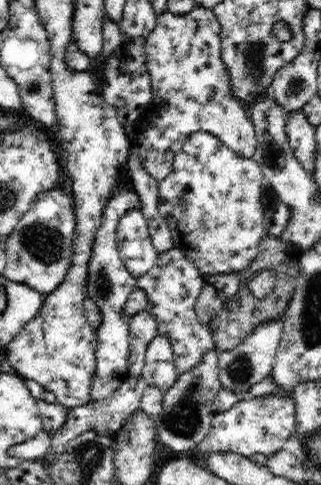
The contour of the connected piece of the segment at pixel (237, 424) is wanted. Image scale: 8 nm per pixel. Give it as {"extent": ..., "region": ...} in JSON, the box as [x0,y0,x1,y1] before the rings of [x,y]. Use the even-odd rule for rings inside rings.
{"extent":[198,395,297,458],"region":[[[265,395],[245,399],[235,403],[228,411],[214,415],[211,431],[198,447],[206,453],[230,452],[247,458],[255,454],[271,455],[283,450],[296,423],[297,411],[293,397]]]}

